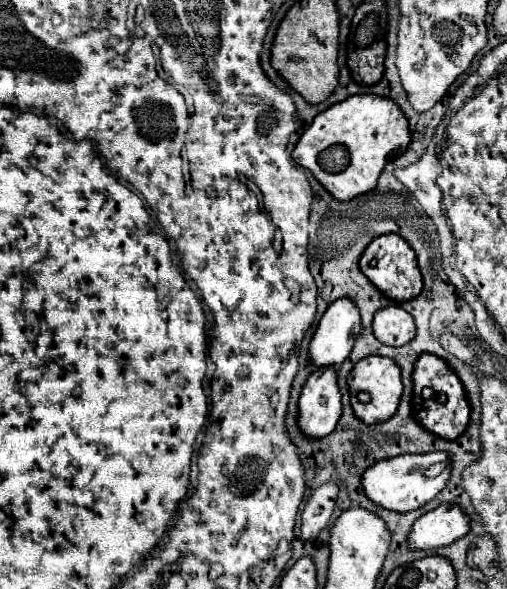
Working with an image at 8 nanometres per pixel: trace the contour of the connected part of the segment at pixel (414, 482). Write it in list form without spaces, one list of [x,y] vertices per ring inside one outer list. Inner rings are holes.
[[[431,451],[431,453],[419,453],[419,455],[397,455],[391,459],[383,459],[379,463],[375,463],[373,467],[369,467],[363,473],[363,489],[365,495],[375,501],[377,505],[385,507],[385,509],[393,509],[393,511],[413,511],[419,509],[423,505],[427,505],[429,501],[433,501],[441,489],[447,487],[447,481],[451,479],[451,457],[445,451]],[[435,463],[443,463],[445,469],[435,475],[435,477],[427,477],[425,471],[427,467],[435,465]]]

